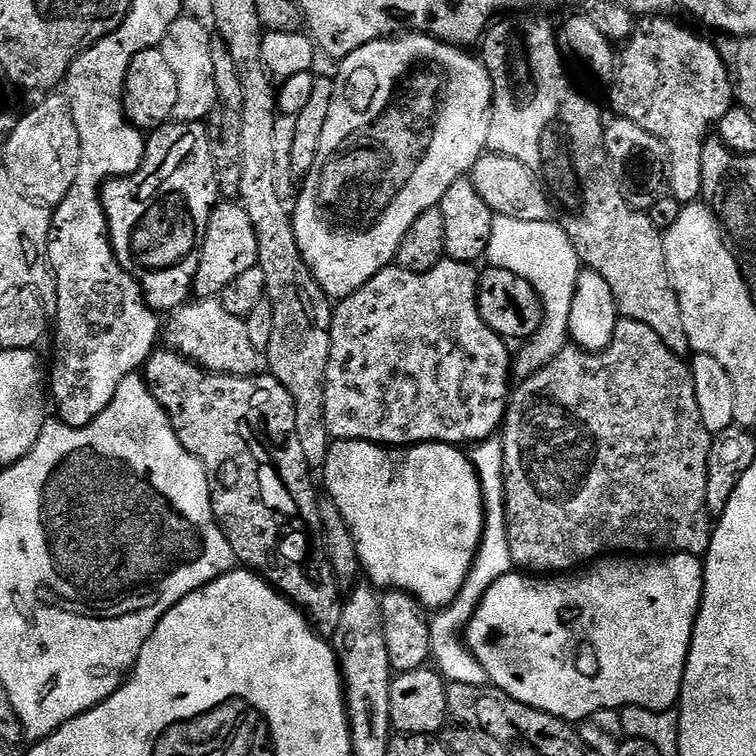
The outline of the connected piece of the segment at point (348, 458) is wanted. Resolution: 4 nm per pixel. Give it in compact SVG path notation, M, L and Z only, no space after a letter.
M337 440L329 446L322 476L327 499L342 510L350 534L354 534L363 575L377 589L408 592L429 610L445 608L456 597L484 537L484 495L467 451L455 444L385 446Z

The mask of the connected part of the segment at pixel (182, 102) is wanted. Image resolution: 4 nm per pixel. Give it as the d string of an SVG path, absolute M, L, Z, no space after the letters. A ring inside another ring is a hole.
M184 18L174 22L161 44L161 52L171 70L178 78L179 104L174 118L180 122L200 122L207 119L217 102L217 84L213 58L211 31L204 30L205 23L198 19L194 27L188 28ZM204 30L204 31L203 31ZM195 33L195 34L194 34ZM197 35L197 36L194 36Z

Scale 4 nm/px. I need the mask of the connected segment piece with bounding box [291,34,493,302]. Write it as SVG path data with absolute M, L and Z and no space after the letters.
M401 34L395 38L375 40L358 50L351 52L345 60L339 61L340 88L344 92L372 92L372 96L362 101L361 104L352 104L345 114L344 140L321 139L320 148L317 151L316 162L307 176L303 177L304 189L299 189L295 197L295 206L291 209L291 218L294 228L294 237L298 242L298 249L301 250L302 258L306 266L312 271L313 277L321 286L321 290L333 301L339 302L354 294L374 274L378 274L384 268L389 267L395 261L398 250L402 246L402 238L406 238L406 230L414 226L414 222L431 208L437 207L440 199L458 182L461 178L467 177L472 168L485 155L487 149L487 134L490 132L488 125L489 113L492 110L492 82L486 78L481 71L482 64L479 59L471 60L467 51L455 48L453 44L443 44L427 34Z

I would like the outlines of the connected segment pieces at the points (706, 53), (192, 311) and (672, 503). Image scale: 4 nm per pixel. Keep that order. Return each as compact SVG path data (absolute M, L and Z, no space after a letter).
M654 16L644 18L639 21L638 27L631 40L623 45L624 53L620 52L618 56L618 67L610 80L612 89L609 90L608 96L612 99L612 108L617 117L636 120L638 126L642 126L642 130L646 130L650 134L654 134L654 138L658 138L666 146L668 157L672 163L672 173L670 174L670 194L683 206L685 204L694 204L701 199L702 196L702 150L704 143L710 139L711 130L713 131L714 122L719 121L720 117L726 115L731 108L734 107L734 76L730 71L730 64L720 57L720 52L708 40L703 40L700 36L695 36L688 28L683 28L676 21L676 18L667 16Z
M196 298L177 308L163 325L162 340L168 343L165 345L171 351L193 360L208 372L221 372L224 376L254 376L262 368L262 353L254 350L250 342L246 319L230 314L230 310L226 310L216 298Z
M617 319L614 338L610 342L610 346L606 346L604 352L596 355L590 352L583 352L582 349L575 346L566 346L545 368L538 370L532 376L521 379L519 383L520 389L517 392L515 389L511 393L508 402L508 415L505 416L502 425L502 443L504 446L504 514L508 522L510 558L517 569L523 570L528 574L568 574L573 570L579 569L581 566L591 565L593 562L607 557L609 554L671 554L673 552L681 552L682 554L690 554L691 556L699 556L701 558L707 556L714 527L713 517L708 515L708 507L706 506L708 451L712 445L713 433L708 432L702 422L702 410L698 410L698 398L694 394L694 378L692 377L691 367L681 357L674 355L666 346L666 342L662 342L662 338L658 338L658 334L654 334L654 330L650 330L650 326L646 326L642 322L634 322L633 320Z

